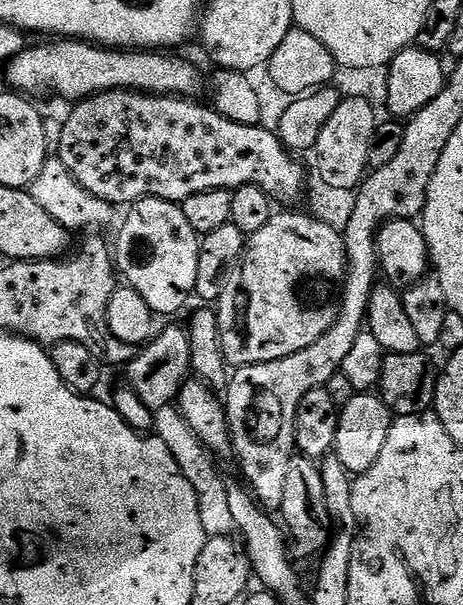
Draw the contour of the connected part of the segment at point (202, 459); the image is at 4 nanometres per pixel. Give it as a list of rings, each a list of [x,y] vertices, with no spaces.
[[[174,404],[156,409],[154,414],[154,436],[161,438],[162,442],[169,447],[174,461],[181,468],[181,473],[185,475],[185,479],[189,480],[198,495],[201,525],[208,537],[232,536],[236,532],[236,523],[232,512],[230,512],[224,478],[219,475],[216,467],[211,463],[211,461],[213,462],[212,456],[206,451],[202,441],[192,432],[187,421],[183,418],[183,414]]]

